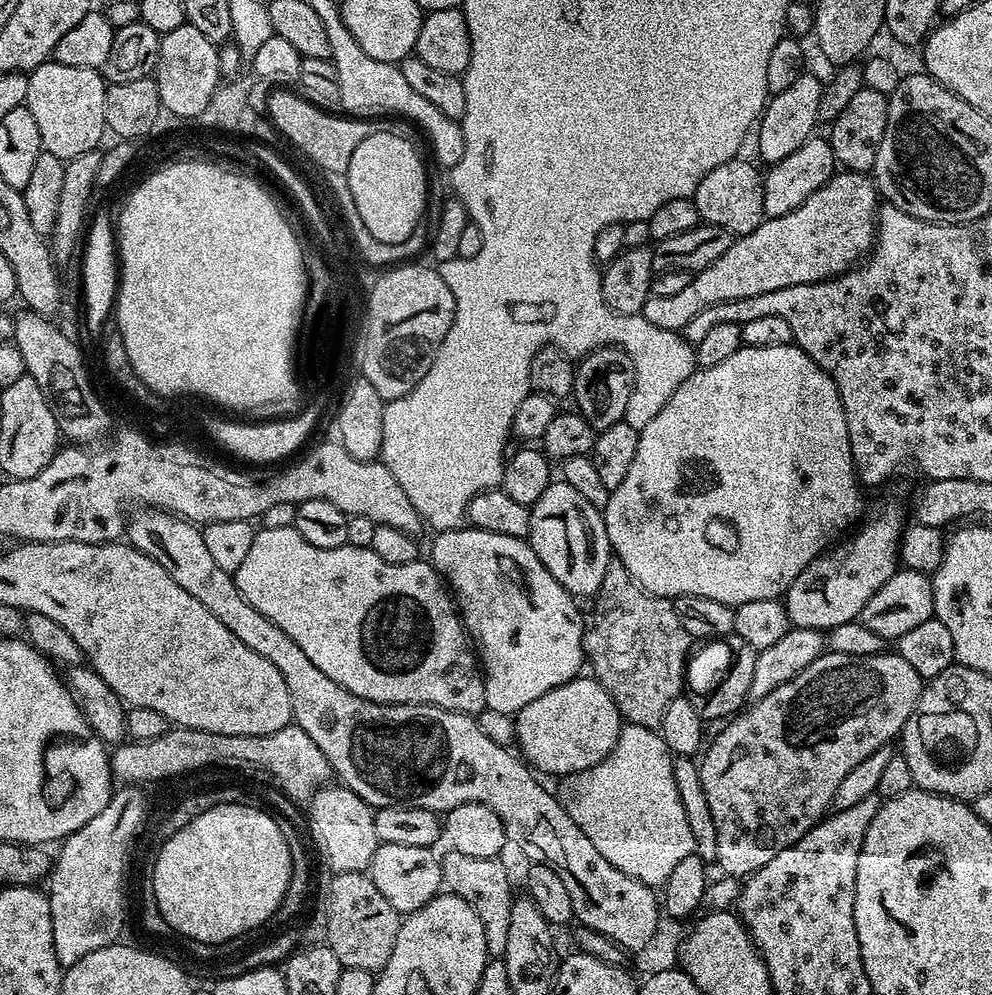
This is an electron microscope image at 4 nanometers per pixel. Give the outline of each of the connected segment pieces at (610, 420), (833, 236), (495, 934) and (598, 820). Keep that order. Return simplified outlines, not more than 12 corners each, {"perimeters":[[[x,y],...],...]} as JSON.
{"perimeters":[[[596,348],[575,367],[572,400],[600,431],[624,418],[632,359]],[[837,171],[642,314],[817,284],[872,251],[878,189]],[[441,855],[445,889],[503,957],[514,891],[502,860]],[[625,723],[564,809],[654,890],[695,838],[657,731]]]}

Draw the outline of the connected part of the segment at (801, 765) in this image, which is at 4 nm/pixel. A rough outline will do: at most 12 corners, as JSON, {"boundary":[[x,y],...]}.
{"boundary":[[825,651],[699,761],[747,878],[899,737],[926,681]]}

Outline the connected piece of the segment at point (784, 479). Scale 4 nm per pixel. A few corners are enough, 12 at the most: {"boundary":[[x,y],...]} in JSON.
{"boundary":[[795,343],[697,367],[602,515],[653,596],[780,600],[861,519]]}

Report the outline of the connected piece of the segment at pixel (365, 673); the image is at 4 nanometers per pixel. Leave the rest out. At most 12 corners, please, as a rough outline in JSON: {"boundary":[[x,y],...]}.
{"boundary":[[261,527],[234,579],[338,686],[475,717],[427,559]]}

